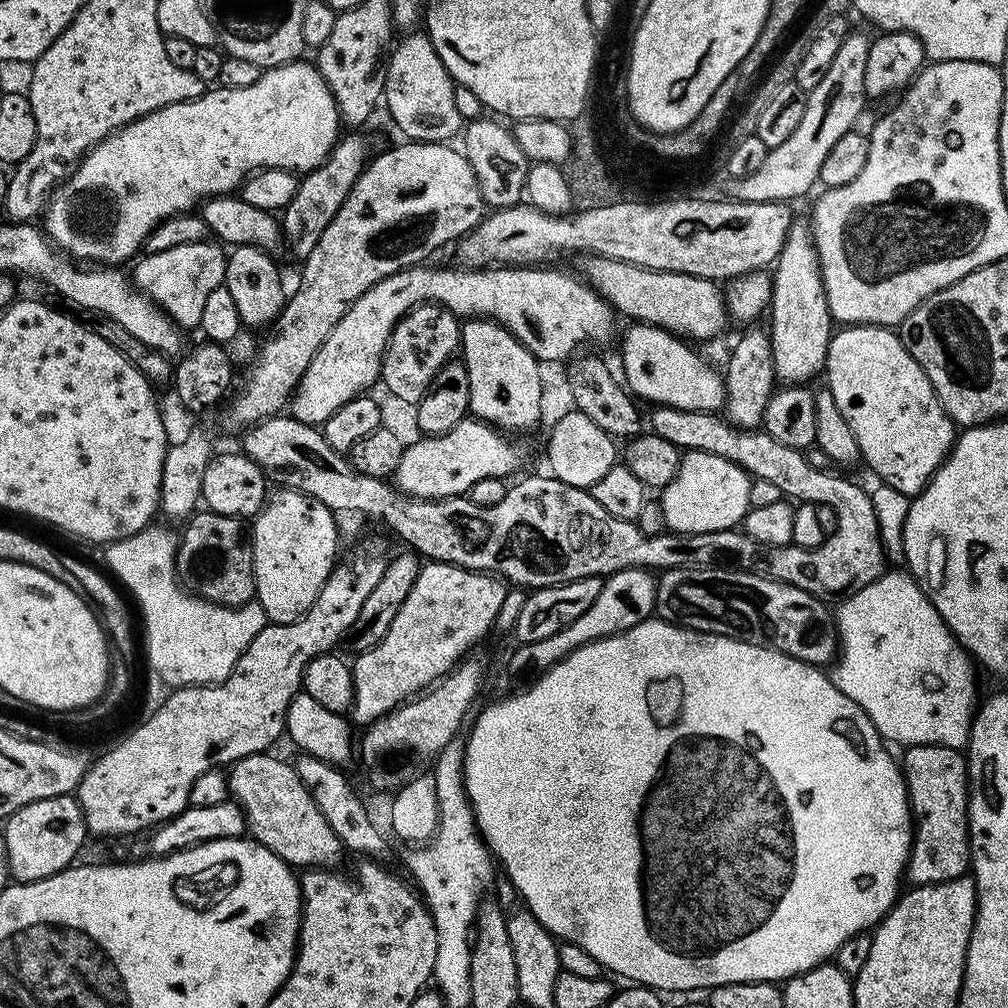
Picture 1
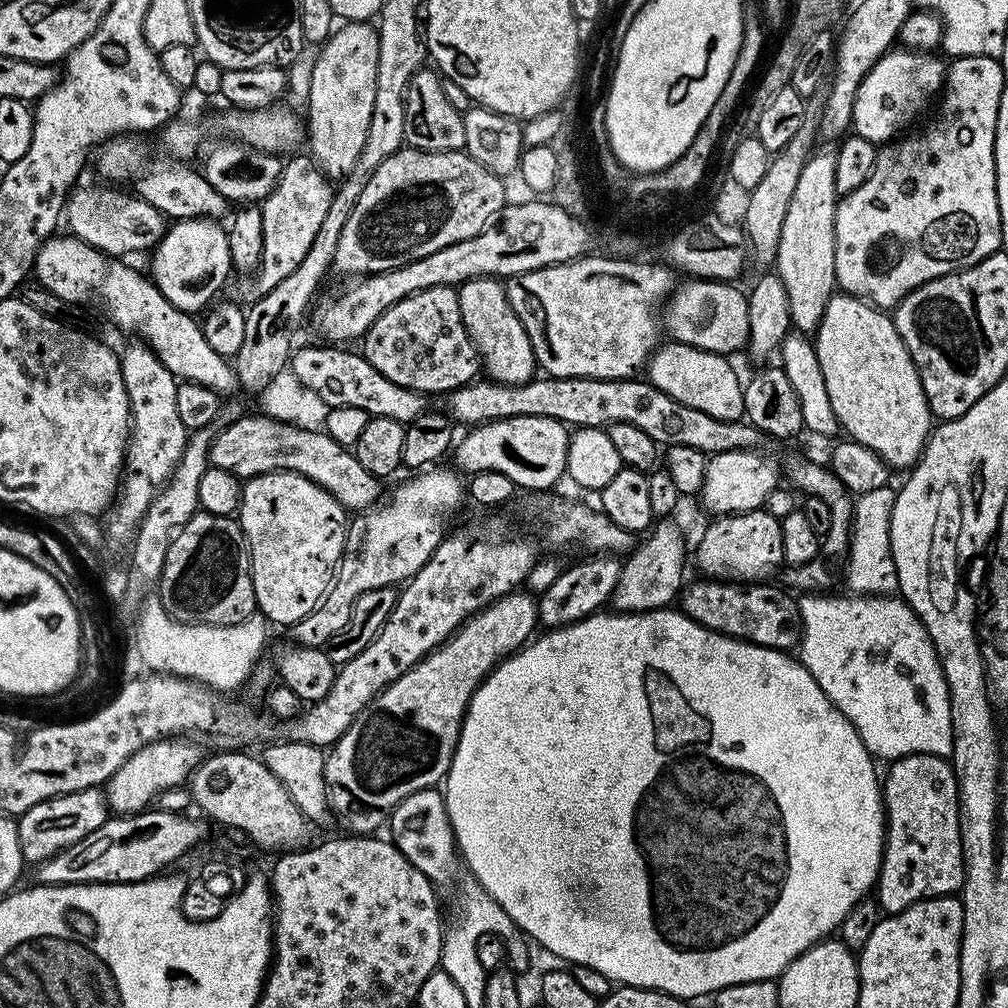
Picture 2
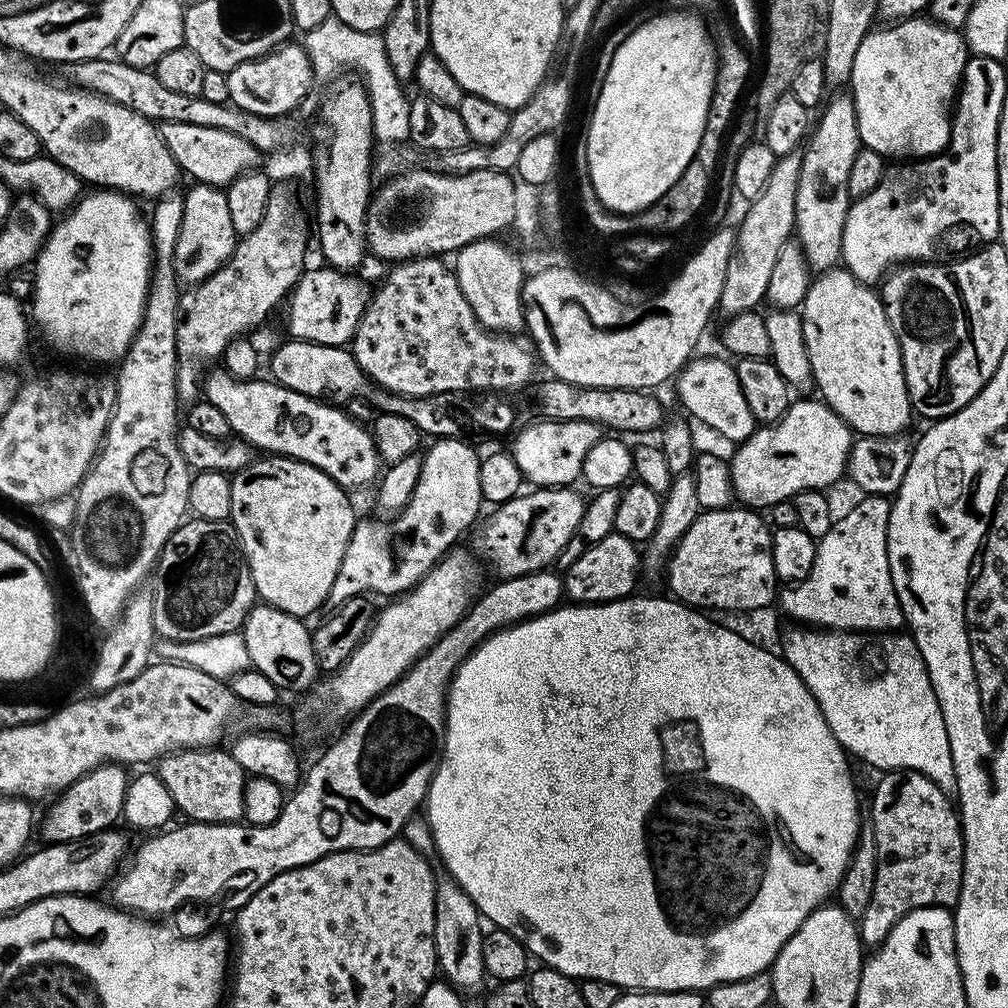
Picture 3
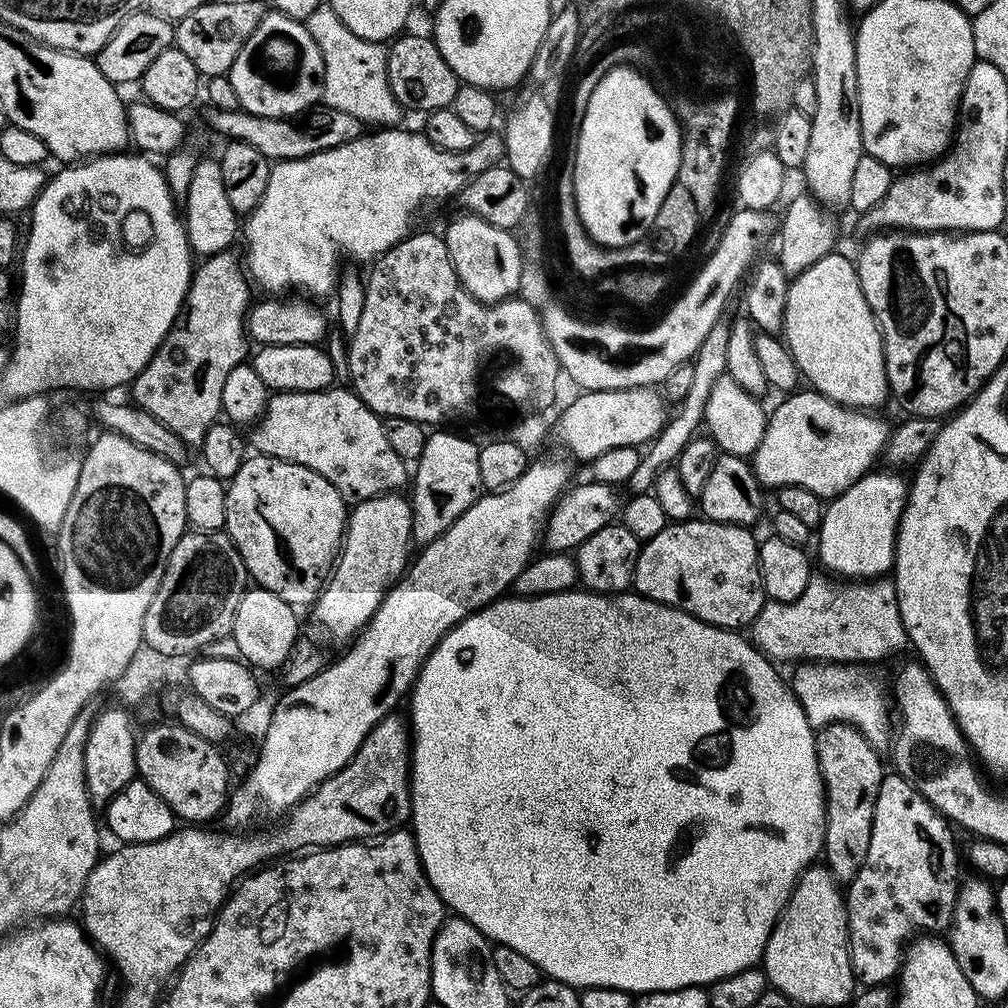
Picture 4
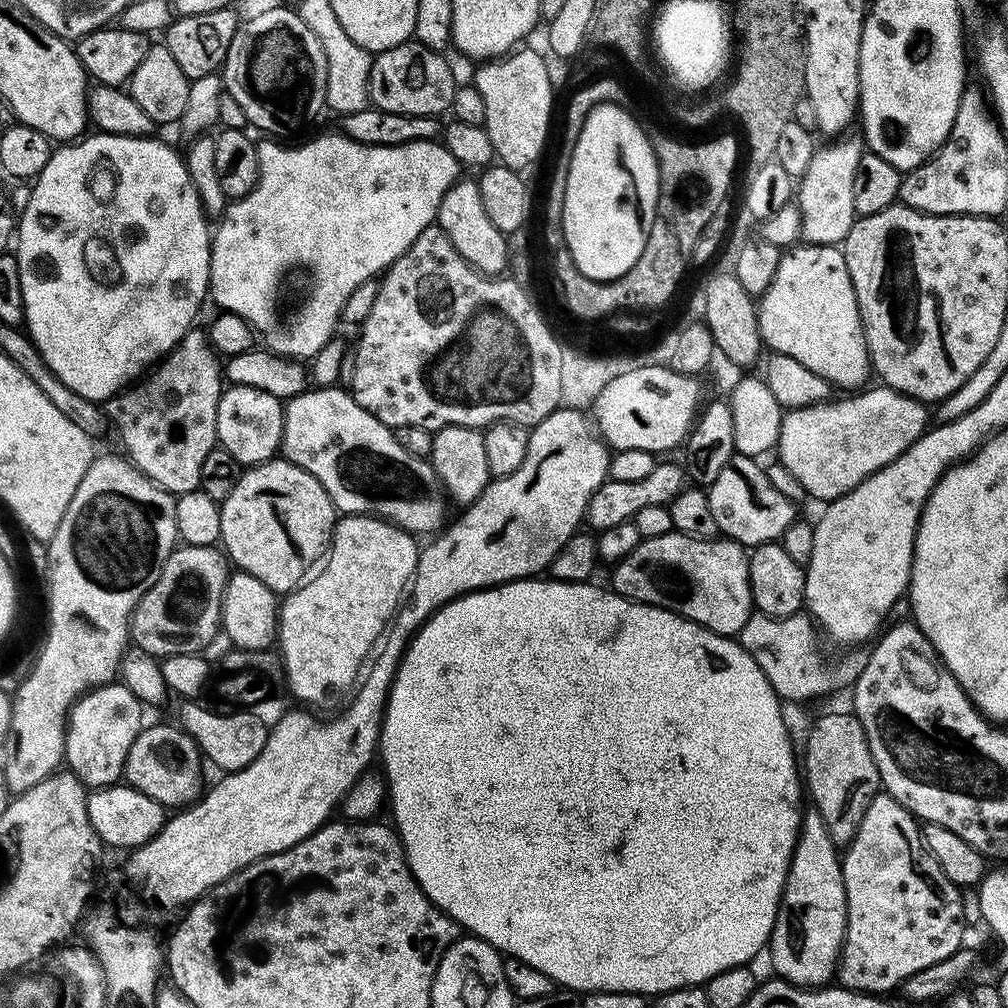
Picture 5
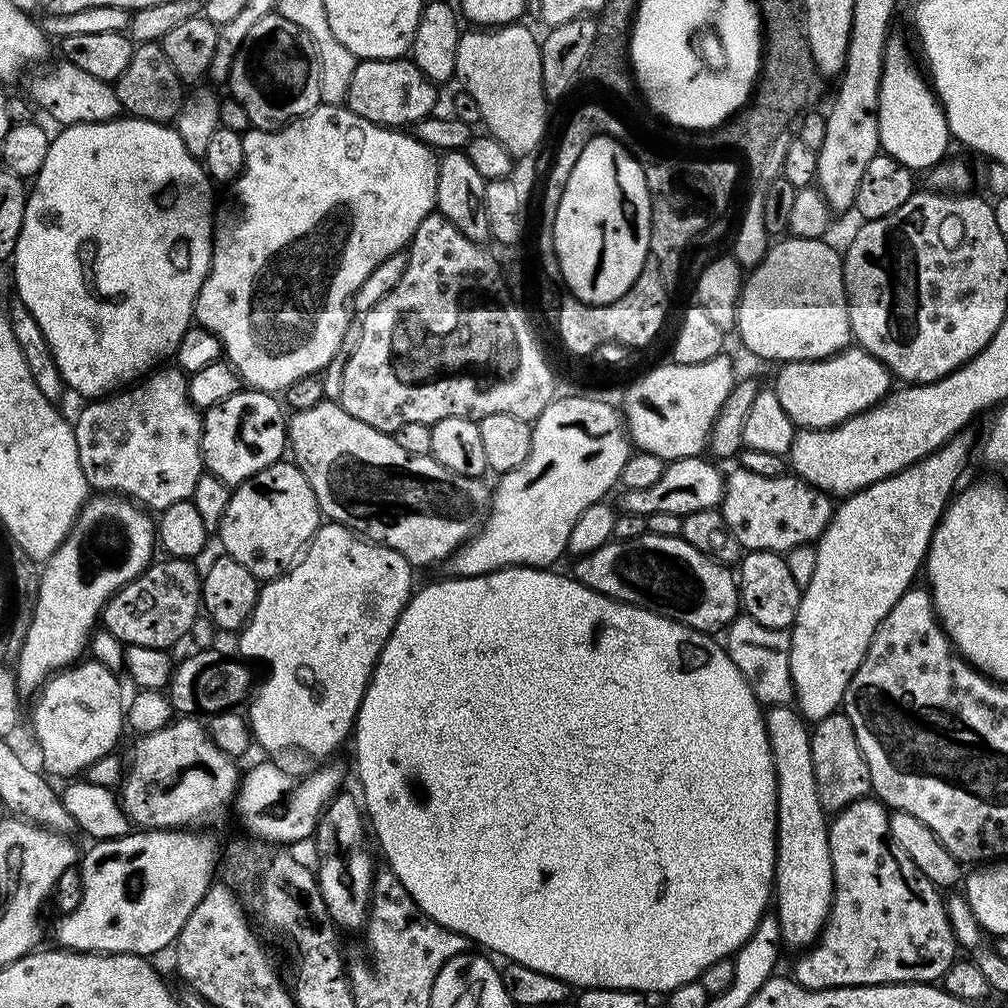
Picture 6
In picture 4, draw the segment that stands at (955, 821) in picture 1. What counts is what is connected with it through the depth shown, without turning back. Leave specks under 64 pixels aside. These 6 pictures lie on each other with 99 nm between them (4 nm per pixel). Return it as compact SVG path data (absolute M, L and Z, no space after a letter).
M899 774L885 775L881 782L881 789L878 790L877 801L874 804L873 814L873 830L870 832L870 848L869 854L866 855L865 864L861 868L861 872L854 881L847 887L846 903L848 906L848 946L852 950L852 969L856 975L857 981L864 986L887 985L892 976L895 977L899 973L902 957L906 951L906 945L913 938L921 934L940 934L951 925L952 915L956 912L956 897L958 889L961 887L960 880L960 860L962 864L962 856L956 853L956 840L952 837L953 829L950 827L949 821L945 820L932 803L924 797L909 780L905 780Z

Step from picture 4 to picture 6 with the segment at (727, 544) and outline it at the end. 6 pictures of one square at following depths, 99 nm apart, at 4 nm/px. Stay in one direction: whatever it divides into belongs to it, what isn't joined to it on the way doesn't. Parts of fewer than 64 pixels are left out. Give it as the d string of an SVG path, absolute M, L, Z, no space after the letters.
M645 534L634 538L633 540L618 540L613 539L607 544L603 544L598 550L594 550L588 556L581 556L575 561L576 572L574 571L574 578L579 584L586 584L595 592L601 592L603 596L608 596L612 600L620 600L624 604L633 604L639 608L645 608L651 612L662 614L666 618L676 620L679 624L690 626L699 632L706 632L709 634L716 634L716 631L727 629L728 625L736 619L738 613L741 611L742 605L740 603L740 586L737 577L734 575L733 569L727 564L720 564L716 560L712 560L706 554L702 554L702 550L694 550L694 546L690 546L690 542L686 542L684 537L678 536L654 536Z

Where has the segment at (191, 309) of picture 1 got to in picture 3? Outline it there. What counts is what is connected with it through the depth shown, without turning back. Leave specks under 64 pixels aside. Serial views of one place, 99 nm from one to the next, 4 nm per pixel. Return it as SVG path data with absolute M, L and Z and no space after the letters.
M199 182L191 186L193 188L189 192L183 193L182 230L176 239L176 249L172 259L176 279L184 286L200 284L206 278L213 276L232 256L238 239L234 222L230 222L227 191L224 188L216 188L213 184Z

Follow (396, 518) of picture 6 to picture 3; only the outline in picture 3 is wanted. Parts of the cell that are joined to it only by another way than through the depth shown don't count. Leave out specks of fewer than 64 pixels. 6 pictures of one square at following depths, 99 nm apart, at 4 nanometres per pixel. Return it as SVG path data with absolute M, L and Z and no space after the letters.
M217 370L210 373L208 377L206 375L203 377L202 392L207 403L218 406L218 410L222 410L222 415L225 416L226 422L230 422L233 433L253 449L261 448L261 453L288 456L292 460L313 464L345 490L360 488L363 484L370 483L372 479L372 483L377 479L382 461L376 452L376 443L372 440L371 431L361 421L353 420L343 407L296 393L271 379L260 379L235 380L229 372Z

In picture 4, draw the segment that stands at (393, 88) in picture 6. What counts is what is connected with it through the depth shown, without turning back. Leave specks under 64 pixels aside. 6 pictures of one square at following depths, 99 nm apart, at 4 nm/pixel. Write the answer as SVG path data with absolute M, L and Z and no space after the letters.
M401 35L391 41L388 51L388 82L393 96L404 110L417 108L421 114L451 108L461 80L450 70L446 58L438 50L435 39L428 36Z

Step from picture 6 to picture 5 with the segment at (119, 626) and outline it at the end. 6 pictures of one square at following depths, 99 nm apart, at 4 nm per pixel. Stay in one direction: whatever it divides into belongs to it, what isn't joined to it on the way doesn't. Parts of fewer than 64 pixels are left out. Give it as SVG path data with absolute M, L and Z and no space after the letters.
M184 544L172 549L154 586L142 594L132 611L130 640L151 657L199 653L221 631L220 607L230 575L225 553L216 546Z

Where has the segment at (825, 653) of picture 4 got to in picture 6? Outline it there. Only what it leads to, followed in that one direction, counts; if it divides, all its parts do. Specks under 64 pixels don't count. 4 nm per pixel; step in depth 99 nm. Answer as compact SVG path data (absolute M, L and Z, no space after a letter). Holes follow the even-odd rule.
M743 614L737 615L736 619L726 629L726 647L728 657L742 670L746 682L752 687L752 692L757 700L764 706L788 706L793 703L794 689L792 687L792 675L790 674L790 646L792 637L785 629L767 628L754 618ZM757 648L760 652L752 652Z

